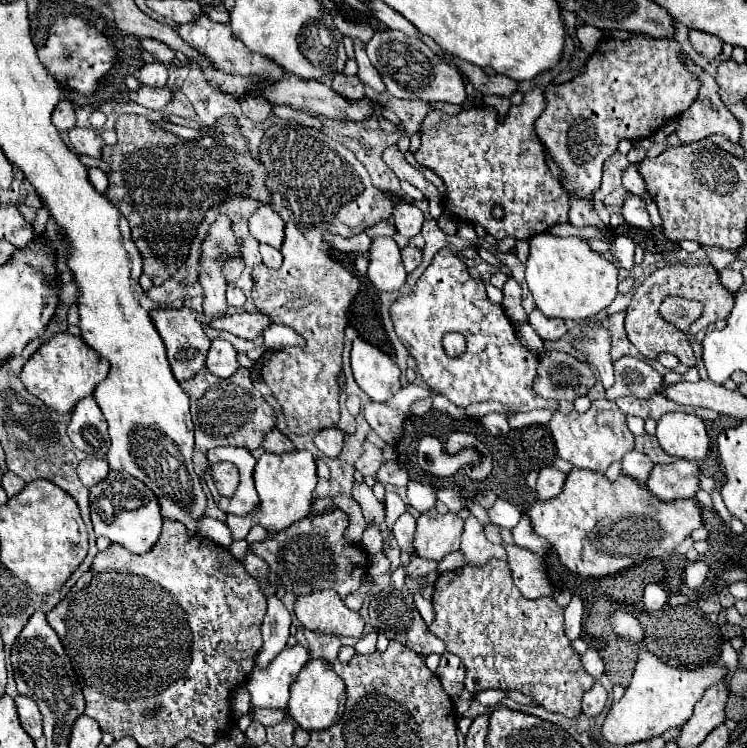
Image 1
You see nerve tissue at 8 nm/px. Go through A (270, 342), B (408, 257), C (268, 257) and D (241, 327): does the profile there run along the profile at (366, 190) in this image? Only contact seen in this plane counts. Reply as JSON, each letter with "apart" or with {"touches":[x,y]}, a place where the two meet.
{"A":{"touches":[290,327]},"B":"apart","C":{"touches":[279,265]},"D":{"touches":[265,313]}}

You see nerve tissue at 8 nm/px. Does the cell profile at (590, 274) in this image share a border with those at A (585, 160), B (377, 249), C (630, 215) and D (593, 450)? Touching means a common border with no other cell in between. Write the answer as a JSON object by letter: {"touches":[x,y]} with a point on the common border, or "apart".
{"A":"apart","B":"apart","C":"apart","D":"apart"}

